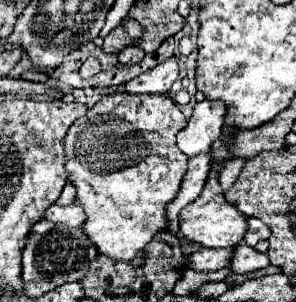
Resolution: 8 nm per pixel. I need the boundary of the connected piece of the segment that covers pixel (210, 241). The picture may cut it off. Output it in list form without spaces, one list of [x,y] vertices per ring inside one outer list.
[[[224,128],[222,136],[214,142],[214,148],[212,148],[214,166],[210,170],[210,176],[208,176],[208,180],[204,184],[202,194],[192,204],[188,204],[188,208],[184,208],[180,212],[180,232],[184,234],[184,238],[188,242],[194,242],[194,244],[200,244],[200,246],[206,246],[206,248],[232,248],[246,234],[246,216],[242,212],[238,212],[234,206],[226,204],[224,192],[222,192],[220,184],[218,184],[218,168],[220,168],[220,162],[230,156],[228,150],[226,150],[226,136],[228,134],[232,134],[232,132],[228,128]]]

